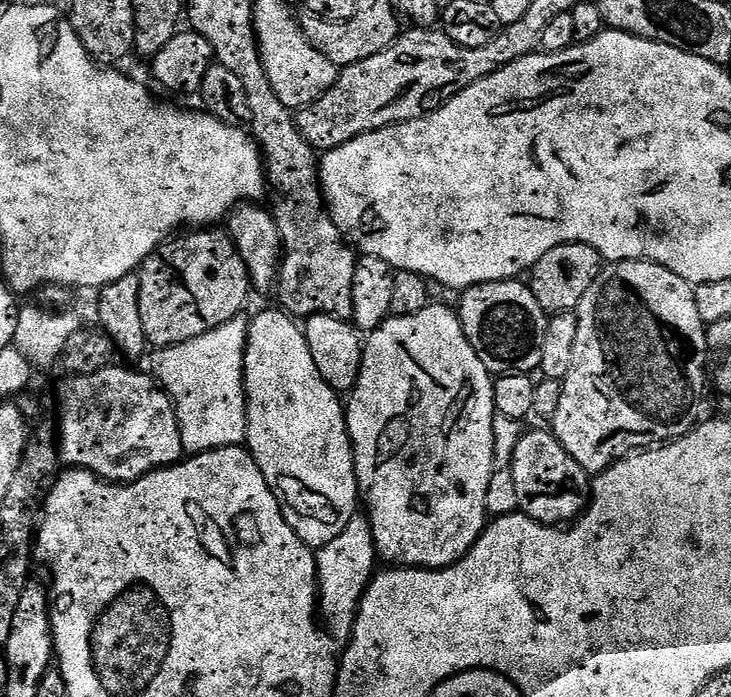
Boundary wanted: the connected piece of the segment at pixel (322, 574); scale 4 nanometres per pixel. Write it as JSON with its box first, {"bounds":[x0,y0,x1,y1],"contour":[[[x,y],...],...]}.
{"bounds":[316,514,378,642],"contour":[[[364,514],[350,518],[349,525],[342,530],[342,534],[326,542],[316,552],[318,608],[326,624],[328,619],[327,627],[337,641],[344,642],[351,637],[352,629],[356,626],[356,613],[360,611],[364,592],[377,568],[378,557],[372,524]]]}

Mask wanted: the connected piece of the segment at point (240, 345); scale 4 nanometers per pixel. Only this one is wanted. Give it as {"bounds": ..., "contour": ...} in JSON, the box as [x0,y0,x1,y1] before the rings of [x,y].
{"bounds":[155,318,249,453],"contour":[[[237,318],[190,342],[165,348],[156,360],[155,379],[172,397],[185,453],[234,448],[248,439],[248,393],[244,391],[244,356],[248,353],[249,321]]]}

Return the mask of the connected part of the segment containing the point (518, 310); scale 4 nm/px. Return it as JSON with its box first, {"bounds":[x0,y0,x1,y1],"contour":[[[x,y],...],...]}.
{"bounds":[458,279,550,377],"contour":[[[523,279],[476,284],[472,288],[464,288],[462,295],[464,297],[460,300],[458,315],[464,336],[493,377],[518,374],[519,372],[532,374],[541,367],[542,348],[545,345],[550,316],[549,313],[542,310],[538,298],[534,298],[531,287]]]}

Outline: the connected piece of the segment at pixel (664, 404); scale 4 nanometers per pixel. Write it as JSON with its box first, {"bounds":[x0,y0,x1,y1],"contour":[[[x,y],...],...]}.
{"bounds":[550,260,710,474],"contour":[[[617,260],[609,263],[598,274],[598,278],[594,282],[594,286],[590,286],[590,290],[586,290],[586,298],[582,298],[582,302],[574,310],[578,320],[578,336],[574,341],[574,358],[571,363],[570,372],[562,381],[562,402],[558,402],[558,410],[554,410],[554,418],[550,421],[551,427],[555,429],[558,442],[562,442],[562,446],[566,446],[566,452],[574,458],[574,462],[578,462],[578,466],[582,466],[589,474],[599,474],[605,472],[608,468],[612,467],[617,460],[623,460],[624,457],[632,455],[637,450],[647,450],[653,446],[667,444],[673,440],[677,440],[679,436],[684,436],[687,432],[691,432],[697,424],[705,419],[704,413],[704,391],[710,388],[710,368],[704,364],[700,364],[696,368],[696,364],[692,360],[688,360],[691,356],[704,356],[709,355],[710,349],[707,344],[707,327],[702,322],[702,314],[698,314],[698,302],[696,301],[696,290],[693,285],[688,284],[682,278],[678,278],[678,274],[674,274],[670,270],[666,270],[666,266],[658,266],[649,260]]]}

